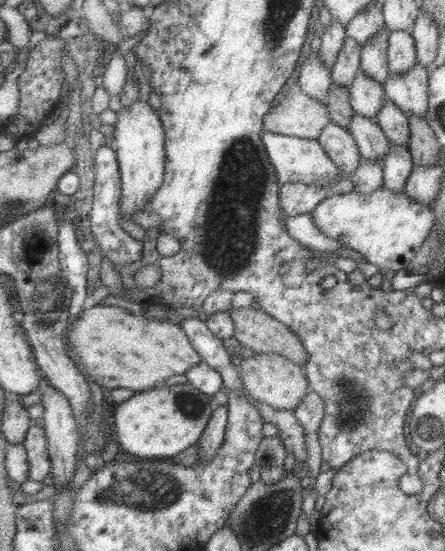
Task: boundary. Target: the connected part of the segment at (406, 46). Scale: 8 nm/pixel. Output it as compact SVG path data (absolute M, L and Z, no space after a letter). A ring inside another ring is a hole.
M392 30L388 37L389 73L407 73L417 62L417 51L411 30Z

